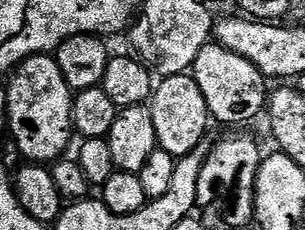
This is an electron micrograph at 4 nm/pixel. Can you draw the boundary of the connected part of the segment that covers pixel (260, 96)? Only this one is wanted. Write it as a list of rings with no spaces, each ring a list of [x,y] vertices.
[[[215,41],[208,42],[198,53],[190,72],[198,81],[198,89],[202,89],[202,97],[206,97],[209,116],[220,123],[248,123],[256,114],[266,107],[266,80],[264,74],[246,57],[238,57],[238,53],[230,53]]]

